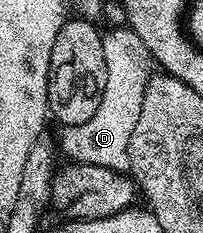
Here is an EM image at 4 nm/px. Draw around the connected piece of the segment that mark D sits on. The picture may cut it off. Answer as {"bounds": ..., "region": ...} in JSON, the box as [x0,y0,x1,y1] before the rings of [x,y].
{"bounds":[60,26,151,172],"region":[[[128,26],[113,28],[104,33],[103,58],[106,60],[106,82],[98,109],[82,125],[67,125],[60,129],[60,151],[78,164],[107,166],[113,172],[129,172],[127,146],[131,146],[131,134],[135,122],[139,122],[139,110],[143,110],[143,94],[151,75],[150,57],[142,48],[139,38]]]}

